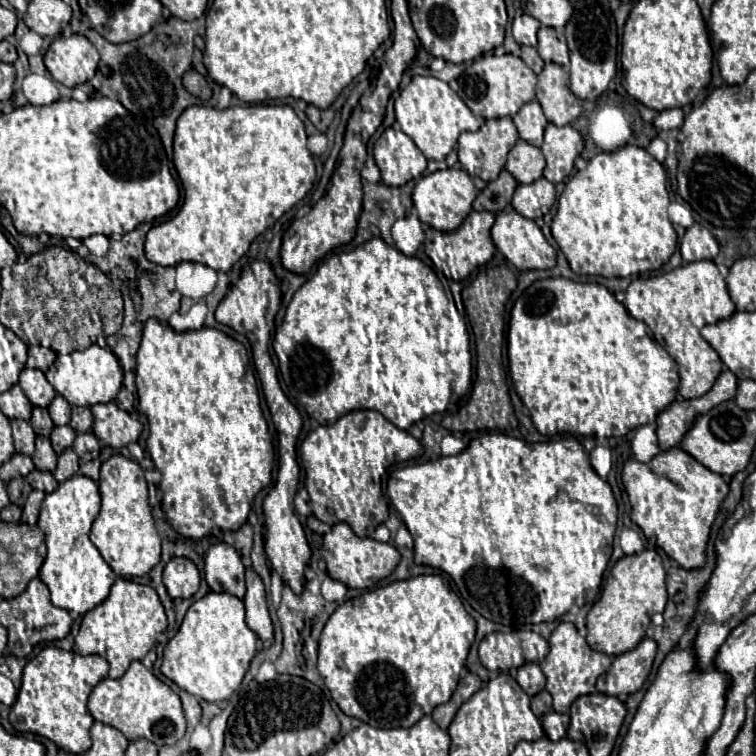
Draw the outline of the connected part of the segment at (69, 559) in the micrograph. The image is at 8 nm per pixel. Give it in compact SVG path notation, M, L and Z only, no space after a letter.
M75 474L75 478L59 484L59 488L47 494L41 504L37 526L45 534L47 558L39 570L39 578L51 592L51 604L73 614L87 614L99 606L117 580L115 572L107 566L99 550L89 540L91 524L97 518L99 508L101 496L97 484L81 474Z

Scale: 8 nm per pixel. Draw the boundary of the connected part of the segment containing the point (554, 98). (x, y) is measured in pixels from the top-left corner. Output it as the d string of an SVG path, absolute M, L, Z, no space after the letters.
M545 64L537 82L537 102L555 126L571 124L581 112L581 100L569 90L569 74L555 64Z

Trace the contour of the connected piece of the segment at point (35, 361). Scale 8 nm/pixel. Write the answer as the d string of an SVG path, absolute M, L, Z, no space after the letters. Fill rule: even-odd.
M29 346L29 358L27 358L27 368L37 368L37 370L47 370L55 362L57 354L51 348L43 346Z

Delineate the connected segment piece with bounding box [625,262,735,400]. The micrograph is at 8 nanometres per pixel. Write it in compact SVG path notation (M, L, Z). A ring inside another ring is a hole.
M691 262L661 276L633 280L625 292L625 308L635 320L643 320L651 328L655 340L679 364L679 394L685 400L703 396L715 384L717 376L723 372L723 362L719 354L703 340L701 328L727 320L735 312L725 278L715 262Z

